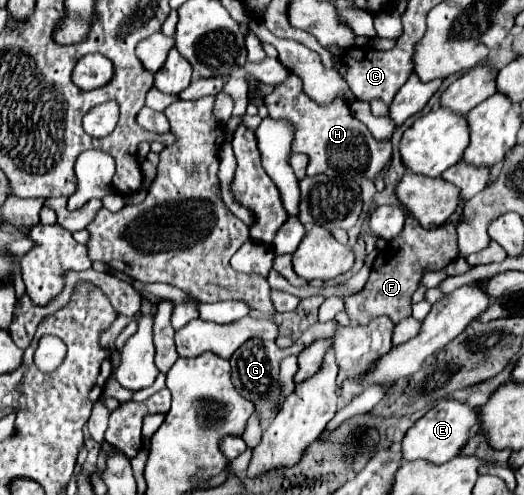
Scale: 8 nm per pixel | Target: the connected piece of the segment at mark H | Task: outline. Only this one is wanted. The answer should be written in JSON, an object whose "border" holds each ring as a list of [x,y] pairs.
{"border":[[[292,75],[288,81],[278,85],[266,97],[264,103],[272,117],[284,119],[294,127],[292,151],[306,153],[310,157],[306,175],[324,173],[328,177],[344,177],[344,179],[360,183],[364,179],[374,179],[392,157],[390,141],[374,139],[372,133],[368,131],[368,127],[352,115],[346,101],[336,99],[334,103],[330,103],[326,107],[316,105],[304,93],[304,89],[300,85],[300,77],[296,77],[296,75]]]}

